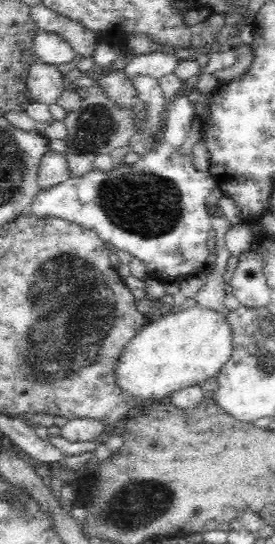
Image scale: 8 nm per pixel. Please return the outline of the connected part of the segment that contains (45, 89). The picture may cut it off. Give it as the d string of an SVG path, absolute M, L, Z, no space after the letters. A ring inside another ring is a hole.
M40 60L28 65L26 86L31 101L41 102L45 105L56 103L56 99L63 91L65 79L58 66L49 65Z

